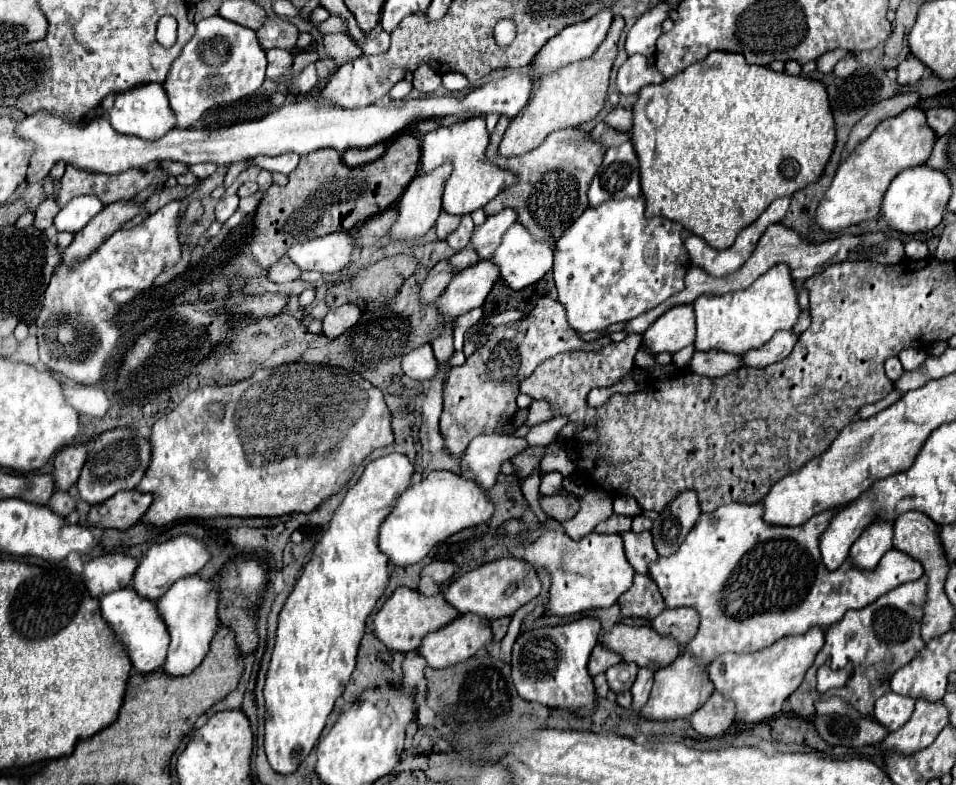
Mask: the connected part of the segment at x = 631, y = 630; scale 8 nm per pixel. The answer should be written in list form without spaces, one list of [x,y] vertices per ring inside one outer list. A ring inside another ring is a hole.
[[[621,621],[603,633],[599,643],[621,655],[625,663],[637,663],[639,667],[667,667],[679,655],[679,645],[661,637],[653,627],[635,627]]]

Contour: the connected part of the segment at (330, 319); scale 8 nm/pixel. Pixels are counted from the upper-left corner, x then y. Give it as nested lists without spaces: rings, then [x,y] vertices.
[[[341,305],[337,309],[331,309],[323,319],[323,335],[327,339],[339,337],[359,321],[359,315],[361,311],[357,305]]]

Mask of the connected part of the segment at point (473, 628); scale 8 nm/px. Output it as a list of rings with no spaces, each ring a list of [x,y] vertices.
[[[467,613],[447,623],[445,627],[425,635],[417,653],[427,659],[431,669],[443,669],[459,661],[467,661],[479,649],[485,649],[489,643],[489,621]]]

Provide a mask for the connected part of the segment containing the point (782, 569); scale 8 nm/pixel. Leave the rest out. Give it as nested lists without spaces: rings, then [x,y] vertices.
[[[729,503],[721,505],[711,513],[701,513],[695,527],[689,531],[681,547],[669,557],[657,557],[649,563],[649,575],[659,585],[659,591],[665,599],[667,607],[693,607],[697,609],[701,623],[693,641],[687,645],[691,657],[709,663],[721,653],[751,653],[763,647],[773,645],[777,639],[785,635],[803,635],[813,627],[827,629],[843,619],[849,609],[863,609],[883,593],[917,581],[923,575],[921,563],[905,557],[905,553],[897,553],[895,549],[887,551],[879,561],[875,571],[859,571],[849,561],[833,573],[827,573],[825,565],[821,565],[821,553],[817,549],[817,537],[821,529],[829,525],[829,517],[833,513],[819,513],[813,521],[799,525],[797,529],[773,527],[761,521],[761,505],[741,505]]]

